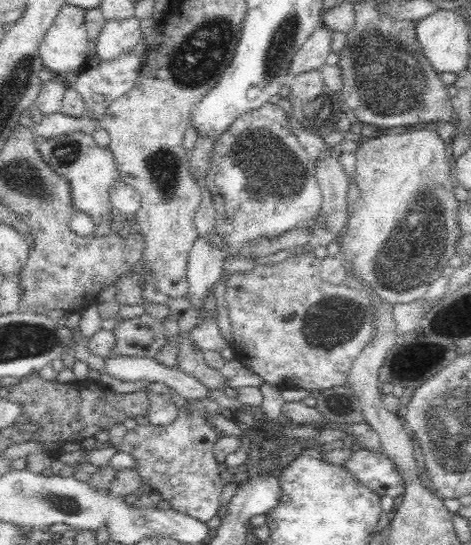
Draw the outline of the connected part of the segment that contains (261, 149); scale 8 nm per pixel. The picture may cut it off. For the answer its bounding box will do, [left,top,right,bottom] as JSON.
[204,105,322,258]

